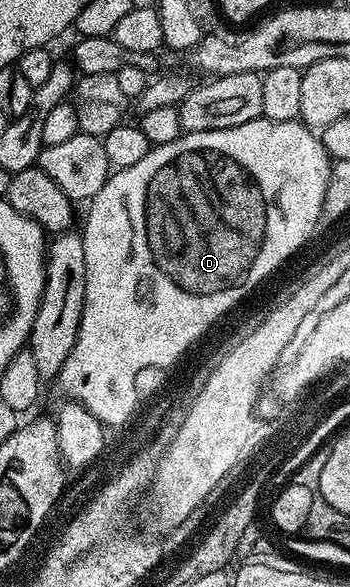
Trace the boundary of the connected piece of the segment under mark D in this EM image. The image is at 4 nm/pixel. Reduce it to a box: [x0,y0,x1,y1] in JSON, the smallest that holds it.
[55,117,331,424]

